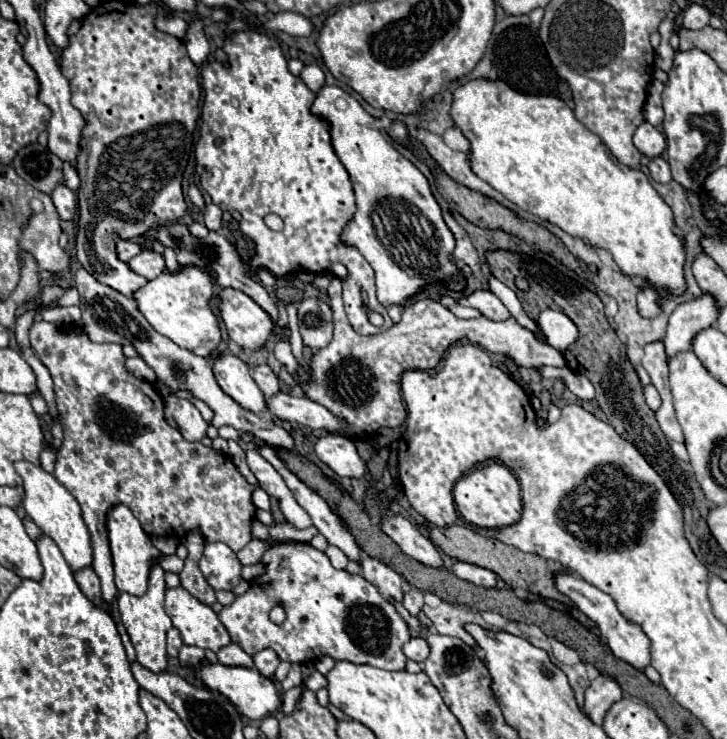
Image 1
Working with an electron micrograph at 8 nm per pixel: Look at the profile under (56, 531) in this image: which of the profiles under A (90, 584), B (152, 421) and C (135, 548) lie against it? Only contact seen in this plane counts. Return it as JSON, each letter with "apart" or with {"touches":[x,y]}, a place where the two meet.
{"A":{"touches":[81,568]},"B":{"touches":[80,513]},"C":"apart"}

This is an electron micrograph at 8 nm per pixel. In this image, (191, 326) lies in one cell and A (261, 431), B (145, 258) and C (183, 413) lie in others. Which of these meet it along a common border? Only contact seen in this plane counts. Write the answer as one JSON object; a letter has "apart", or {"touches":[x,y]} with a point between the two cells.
{"A":{"touches":[164,334]},"B":{"touches":[156,276]},"C":"apart"}

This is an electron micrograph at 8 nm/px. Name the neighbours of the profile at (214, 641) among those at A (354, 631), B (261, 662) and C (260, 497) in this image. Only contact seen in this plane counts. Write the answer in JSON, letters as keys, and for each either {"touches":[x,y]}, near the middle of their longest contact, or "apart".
{"A":{"touches":[225,627]},"B":"apart","C":"apart"}

